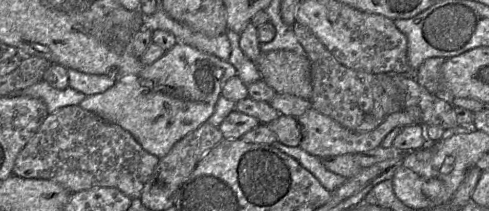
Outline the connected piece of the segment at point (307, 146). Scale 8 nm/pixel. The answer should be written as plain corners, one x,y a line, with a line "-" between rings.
311,108
297,118
301,130
302,140
300,147
307,153
318,158
338,156
344,154
357,154
368,152
378,146
381,146
384,138
396,127
405,127
412,124
419,124
408,113
400,111
386,116
385,120
375,129
367,132
354,132
332,118
321,114

